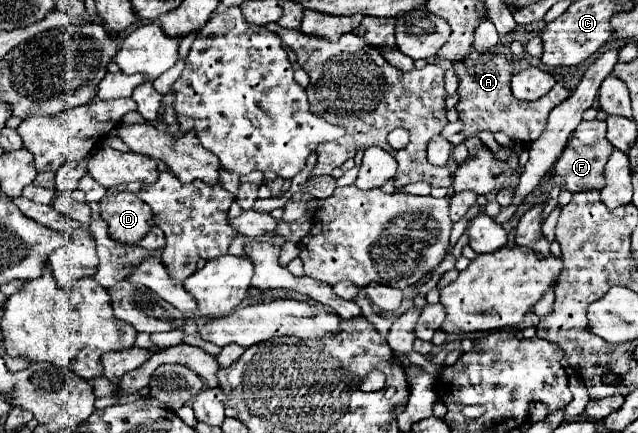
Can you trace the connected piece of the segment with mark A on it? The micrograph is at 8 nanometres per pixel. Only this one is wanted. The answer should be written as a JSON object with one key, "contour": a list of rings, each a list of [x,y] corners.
{"contour":[[[472,51],[468,55],[466,61],[458,61],[454,63],[454,71],[460,77],[460,103],[456,105],[460,121],[464,123],[462,133],[466,137],[474,137],[478,131],[504,131],[508,137],[518,137],[522,143],[530,143],[536,141],[540,137],[540,133],[546,127],[548,121],[548,113],[562,103],[564,99],[568,99],[572,95],[572,91],[564,85],[564,83],[556,83],[552,87],[550,93],[546,93],[544,97],[540,97],[538,101],[518,101],[512,91],[510,91],[510,79],[514,73],[514,63],[510,59],[506,59],[504,55],[496,55],[496,53],[476,53]]]}

